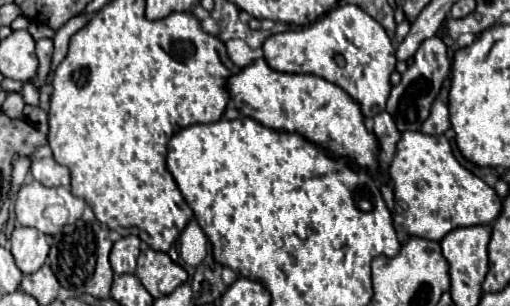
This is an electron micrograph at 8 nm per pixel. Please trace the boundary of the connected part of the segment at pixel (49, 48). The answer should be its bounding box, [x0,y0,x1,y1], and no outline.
[35,39,53,85]

